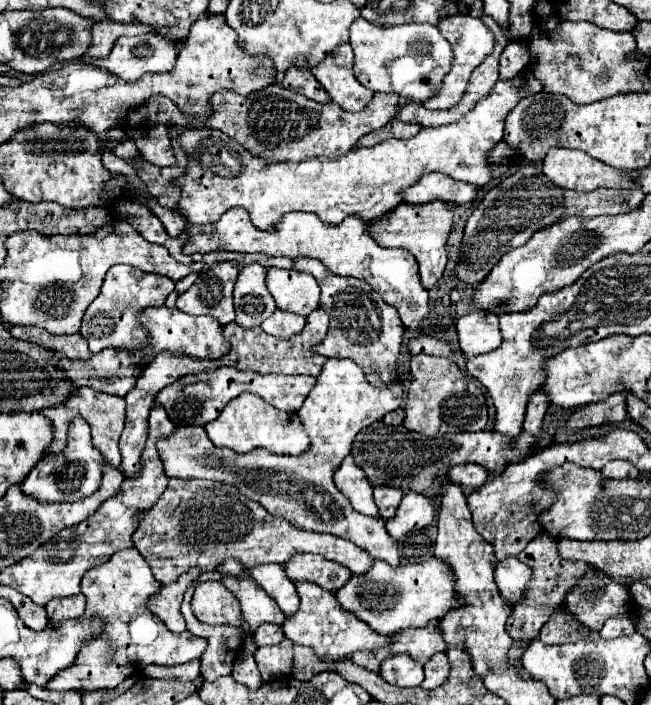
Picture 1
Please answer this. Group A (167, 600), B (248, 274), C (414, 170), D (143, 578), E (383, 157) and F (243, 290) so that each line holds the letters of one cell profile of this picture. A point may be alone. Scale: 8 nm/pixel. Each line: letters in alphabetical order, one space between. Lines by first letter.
A
B F
C E
D

